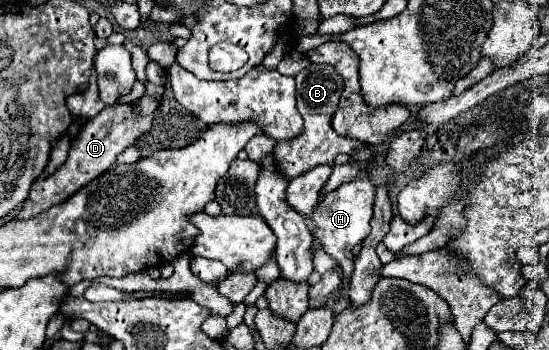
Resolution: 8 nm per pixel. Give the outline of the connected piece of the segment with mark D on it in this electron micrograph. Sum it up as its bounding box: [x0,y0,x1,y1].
[17,95,161,219]

